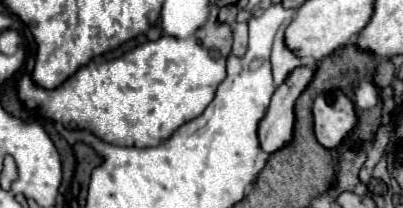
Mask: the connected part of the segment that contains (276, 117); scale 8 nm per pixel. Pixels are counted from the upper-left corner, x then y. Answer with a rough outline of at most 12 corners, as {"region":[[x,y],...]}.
{"region":[[315,67],[289,73],[259,121],[259,145],[275,153],[291,143],[295,101]]}

